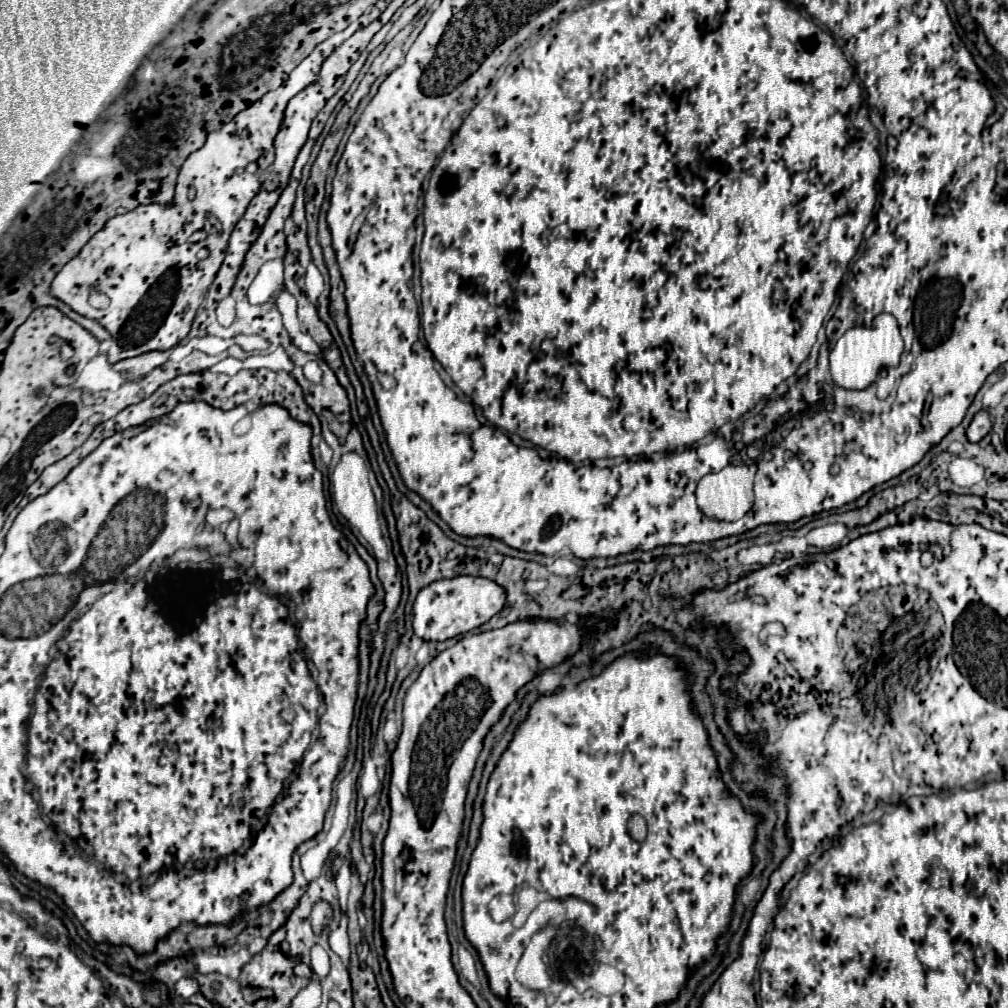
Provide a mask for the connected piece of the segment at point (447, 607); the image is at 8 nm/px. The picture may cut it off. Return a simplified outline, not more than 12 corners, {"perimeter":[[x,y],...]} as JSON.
{"perimeter":[[444,578],[414,602],[414,632],[448,640],[488,622],[506,590]]}

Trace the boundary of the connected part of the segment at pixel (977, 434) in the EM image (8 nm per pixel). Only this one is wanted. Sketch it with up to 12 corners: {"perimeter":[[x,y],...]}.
{"perimeter":[[976,412],[966,436],[970,442],[982,440],[992,428],[988,412]]}

